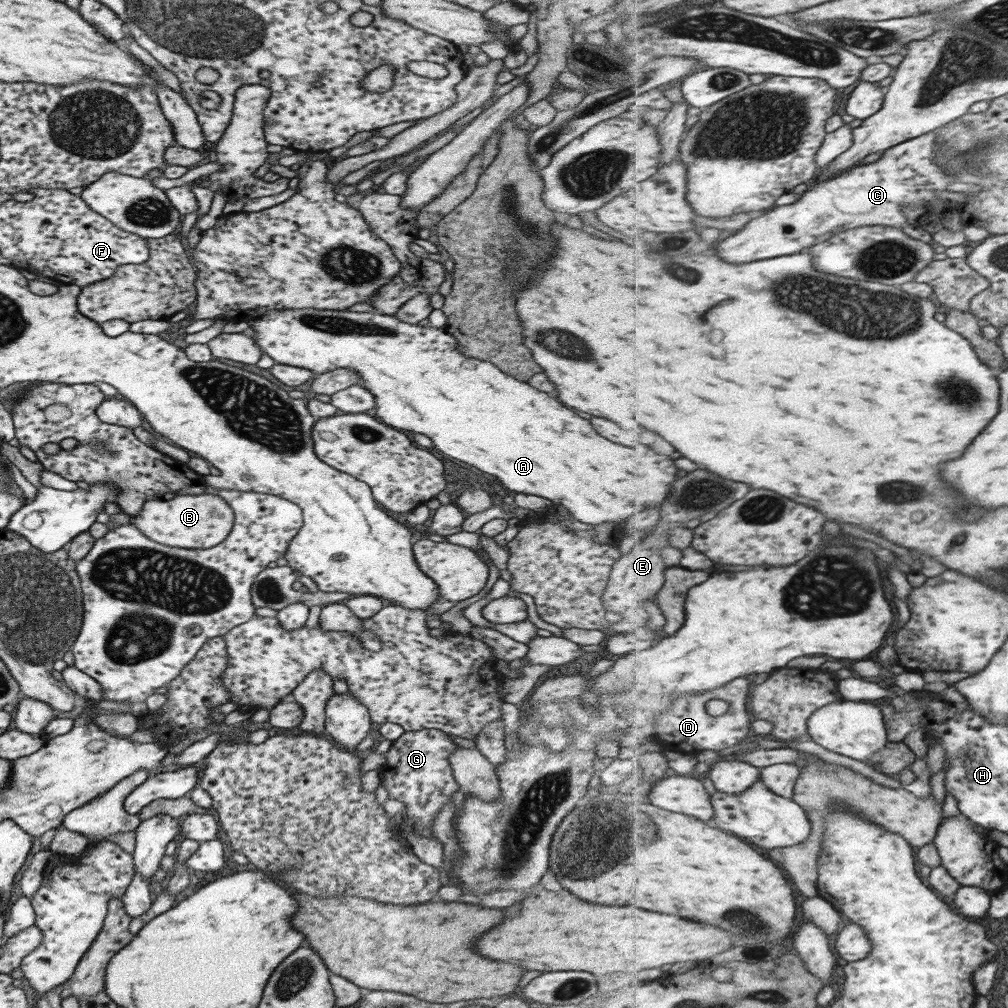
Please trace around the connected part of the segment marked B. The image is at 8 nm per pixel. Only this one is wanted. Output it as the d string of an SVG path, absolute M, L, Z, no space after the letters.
M203 493L175 496L171 500L147 499L143 501L143 508L139 512L128 518L128 523L153 542L177 548L204 549L219 544L227 536L233 524L233 513L223 499Z

